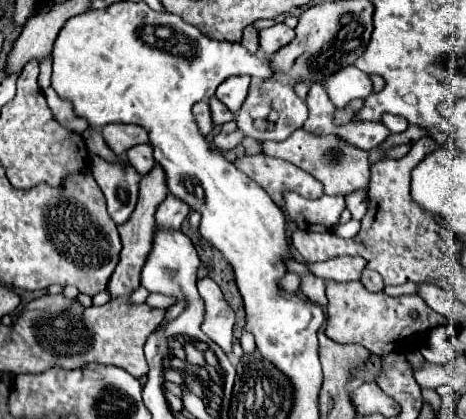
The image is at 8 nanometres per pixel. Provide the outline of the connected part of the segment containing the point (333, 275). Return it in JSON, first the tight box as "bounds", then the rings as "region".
{"bounds":[308,255,368,281],"region":[[[344,255],[344,257],[334,257],[322,263],[308,263],[308,271],[316,277],[322,279],[336,279],[336,281],[352,281],[360,279],[364,267],[368,261],[358,255]]]}

